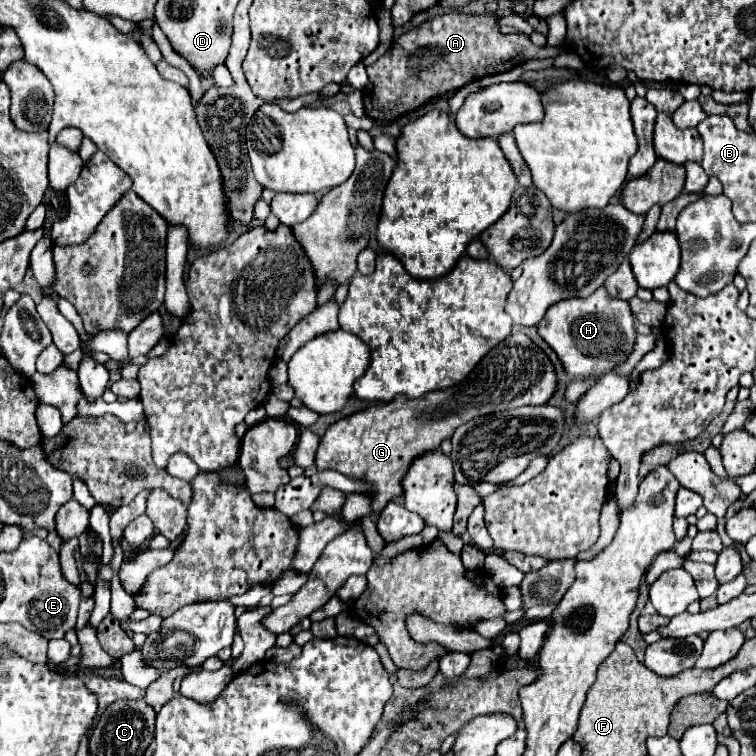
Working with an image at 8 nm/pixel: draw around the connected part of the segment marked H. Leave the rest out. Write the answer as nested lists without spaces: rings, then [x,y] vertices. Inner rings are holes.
[[[598,288],[588,298],[570,298],[570,300],[562,300],[558,304],[552,304],[548,308],[546,316],[542,318],[542,322],[538,324],[538,332],[556,350],[566,372],[574,378],[590,378],[590,376],[596,378],[596,376],[602,376],[604,372],[612,370],[614,366],[618,366],[620,362],[624,362],[628,358],[628,354],[634,348],[634,340],[636,340],[634,318],[632,318],[628,302],[608,296],[606,288]]]

